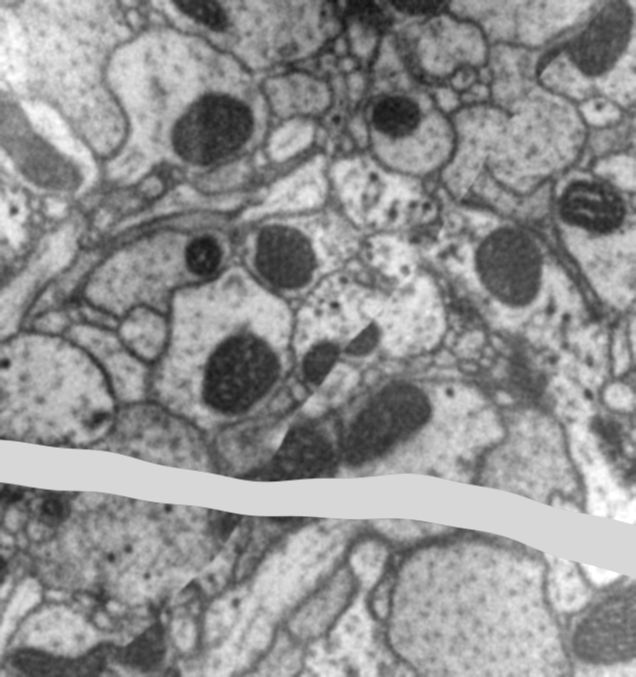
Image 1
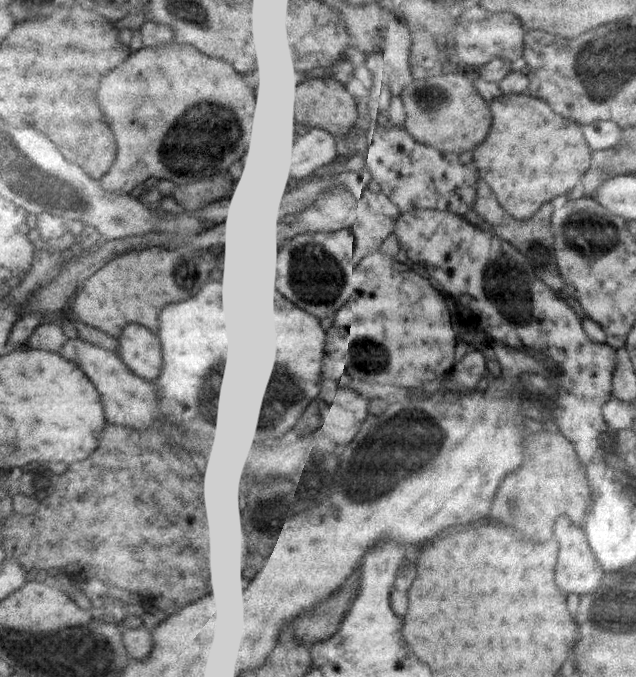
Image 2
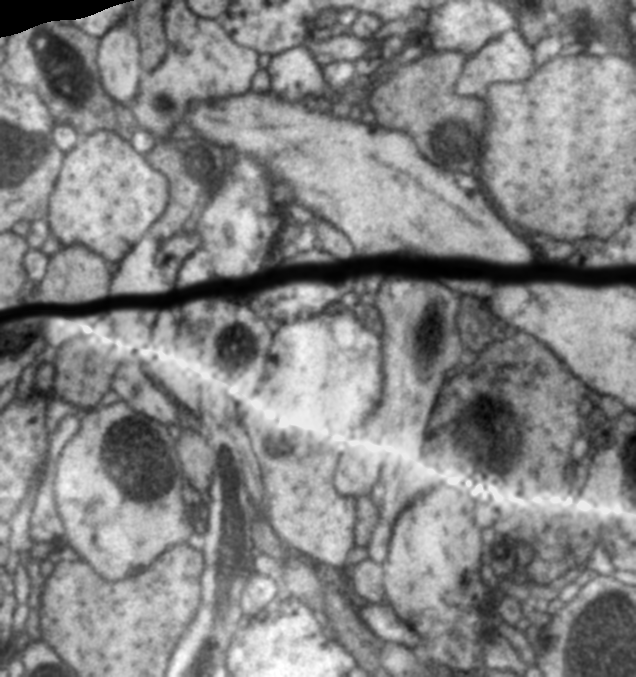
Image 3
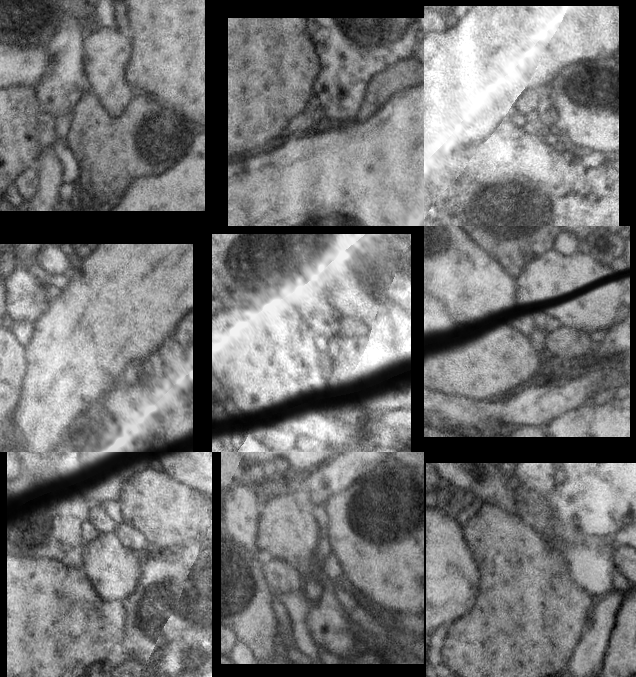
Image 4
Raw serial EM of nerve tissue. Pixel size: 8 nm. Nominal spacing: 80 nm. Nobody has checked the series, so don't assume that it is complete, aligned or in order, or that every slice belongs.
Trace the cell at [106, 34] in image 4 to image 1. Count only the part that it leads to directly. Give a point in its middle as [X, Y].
[568, 592]

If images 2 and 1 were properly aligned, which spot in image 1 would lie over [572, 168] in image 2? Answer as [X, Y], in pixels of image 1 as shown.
[572, 143]

